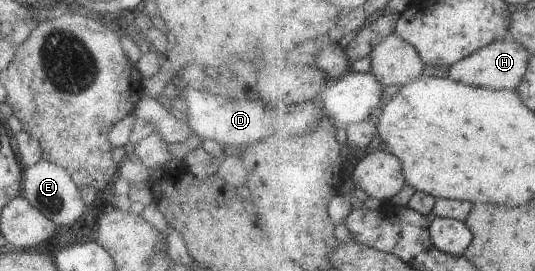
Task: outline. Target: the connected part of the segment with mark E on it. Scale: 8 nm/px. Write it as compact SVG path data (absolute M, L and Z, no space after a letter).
M39 159L35 164L25 168L22 175L21 196L55 226L61 226L61 224L67 226L83 214L85 206L81 201L79 190L80 188L73 182L68 172L47 160Z

